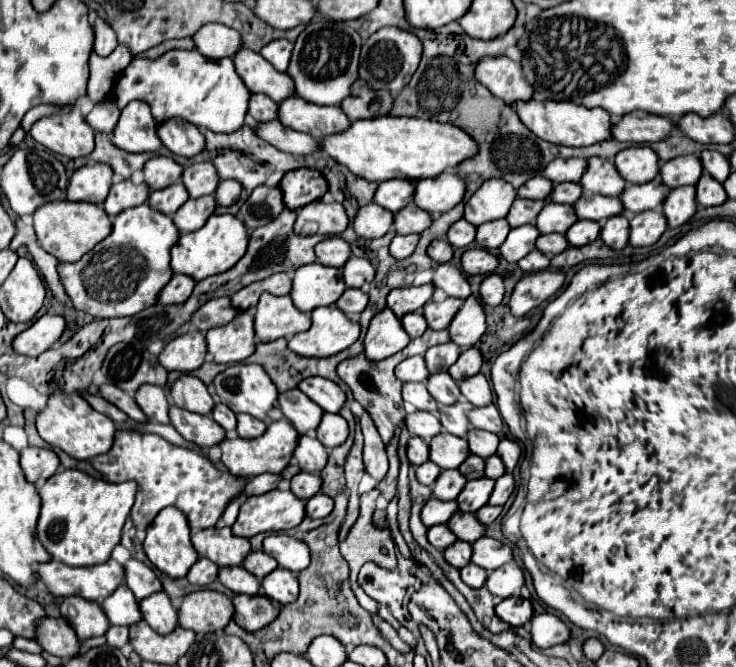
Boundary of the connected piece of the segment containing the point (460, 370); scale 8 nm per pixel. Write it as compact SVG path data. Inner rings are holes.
M471 347L471 349L465 349L461 353L461 359L449 369L449 375L459 383L467 377L473 377L481 371L481 365L483 365L483 355L477 347Z

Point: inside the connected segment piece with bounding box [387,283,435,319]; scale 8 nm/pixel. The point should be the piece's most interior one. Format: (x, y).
(402, 301)

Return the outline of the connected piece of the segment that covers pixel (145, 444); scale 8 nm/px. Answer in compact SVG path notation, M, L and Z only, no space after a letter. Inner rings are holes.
M127 427L117 429L115 443L109 453L99 455L91 461L91 465L103 475L109 483L119 481L135 481L137 497L131 511L131 519L135 529L143 531L155 519L155 515L163 507L179 507L187 519L191 531L201 531L213 527L223 515L225 507L241 495L245 487L243 477L235 477L229 471L221 471L213 461L209 461L203 453L189 447L177 447L153 433L139 433Z

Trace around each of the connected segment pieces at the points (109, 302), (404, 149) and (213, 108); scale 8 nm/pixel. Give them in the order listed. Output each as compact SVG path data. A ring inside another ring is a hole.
M147 203L141 207L133 207L129 211L121 211L113 219L113 231L107 239L103 239L89 255L83 255L77 263L59 263L59 275L65 285L67 295L73 299L75 309L85 311L97 319L109 317L131 317L157 303L159 293L171 281L173 269L169 267L169 249L177 243L179 229L175 227L173 219L161 211L151 209Z
M387 115L355 121L347 131L325 139L323 151L341 165L349 167L355 175L381 183L387 179L419 181L425 177L437 177L447 167L457 167L477 155L479 145L467 131L451 123Z
M193 49L169 51L155 61L135 57L131 65L115 77L113 95L119 109L135 99L147 101L151 105L155 121L179 117L201 129L211 129L215 133L233 133L245 123L251 91L237 75L231 59L211 61Z

